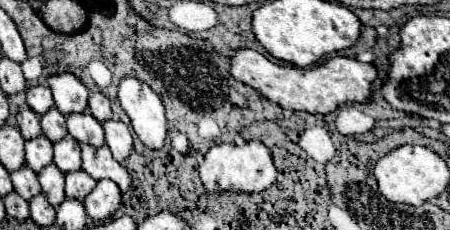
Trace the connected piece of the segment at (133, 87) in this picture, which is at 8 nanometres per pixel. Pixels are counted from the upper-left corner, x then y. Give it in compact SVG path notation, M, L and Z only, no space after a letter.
M126 77L120 83L118 99L138 139L152 151L162 149L166 141L166 117L160 97L146 83Z

